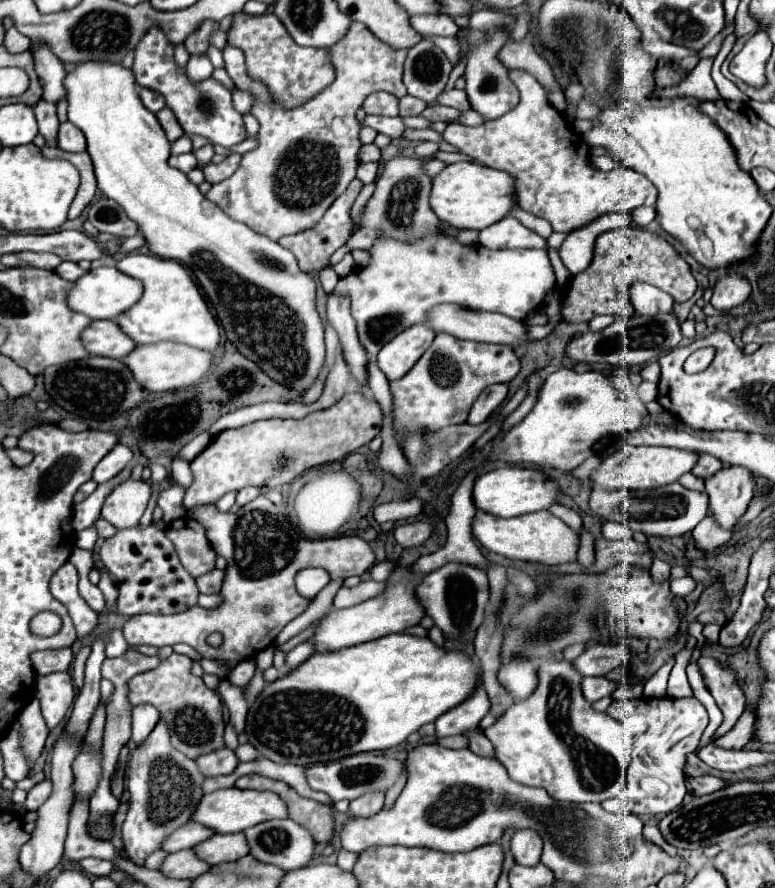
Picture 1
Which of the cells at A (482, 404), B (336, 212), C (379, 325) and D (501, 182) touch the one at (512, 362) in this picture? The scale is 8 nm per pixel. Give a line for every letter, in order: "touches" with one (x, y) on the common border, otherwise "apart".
A: touches (473, 404)
B: apart
C: touches (391, 417)
D: apart

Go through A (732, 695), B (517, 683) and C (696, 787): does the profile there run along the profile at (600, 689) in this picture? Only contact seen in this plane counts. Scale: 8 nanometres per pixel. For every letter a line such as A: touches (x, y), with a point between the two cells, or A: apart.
A: apart
B: apart
C: apart

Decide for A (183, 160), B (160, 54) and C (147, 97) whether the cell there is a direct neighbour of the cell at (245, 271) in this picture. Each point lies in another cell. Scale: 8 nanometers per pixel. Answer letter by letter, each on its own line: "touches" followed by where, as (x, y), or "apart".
A: touches (175, 167)
B: touches (134, 78)
C: touches (143, 104)

